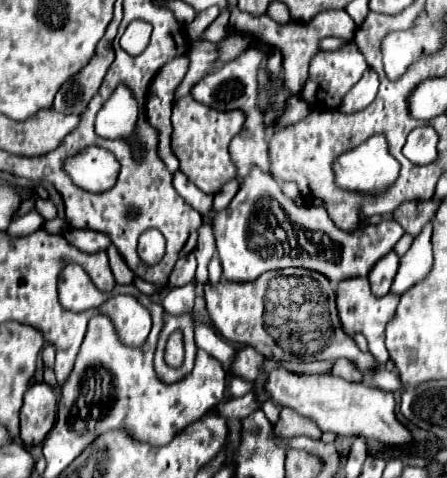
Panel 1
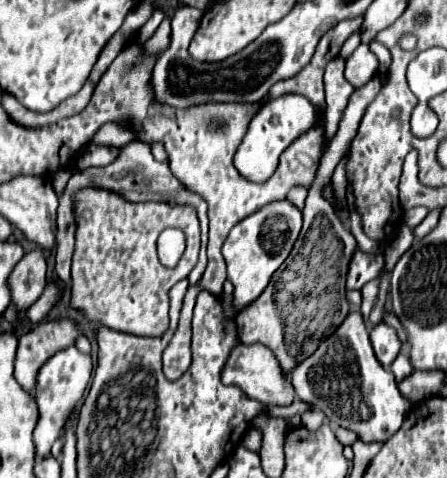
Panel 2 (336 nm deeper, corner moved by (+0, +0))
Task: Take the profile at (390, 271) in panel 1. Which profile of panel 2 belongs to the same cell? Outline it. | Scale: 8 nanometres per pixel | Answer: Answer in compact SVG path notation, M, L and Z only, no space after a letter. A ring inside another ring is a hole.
M355 251L353 259L351 259L351 267L347 273L347 289L363 289L365 283L369 283L371 279L375 279L379 275L379 271L385 265L385 257L381 253L377 255L369 255L363 251Z

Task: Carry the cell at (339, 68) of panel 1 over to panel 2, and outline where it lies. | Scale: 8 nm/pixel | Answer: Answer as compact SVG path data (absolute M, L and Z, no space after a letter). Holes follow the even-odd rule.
M359 45L355 49L355 53L347 59L345 65L345 77L353 87L361 87L365 85L377 71L377 57L369 51L367 45Z

